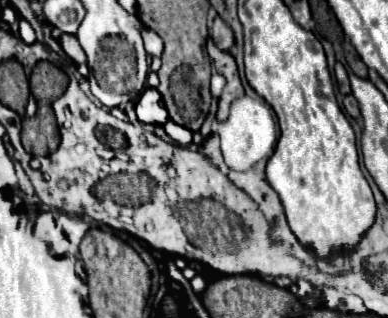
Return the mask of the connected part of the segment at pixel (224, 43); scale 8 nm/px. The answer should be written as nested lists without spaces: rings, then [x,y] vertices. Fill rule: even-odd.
[[[215,17],[215,23],[213,23],[213,39],[215,39],[217,47],[223,49],[223,51],[229,51],[231,45],[233,45],[233,33],[221,21],[221,17]]]

